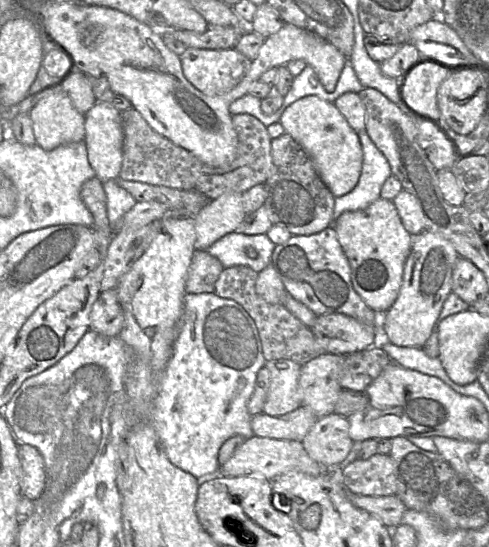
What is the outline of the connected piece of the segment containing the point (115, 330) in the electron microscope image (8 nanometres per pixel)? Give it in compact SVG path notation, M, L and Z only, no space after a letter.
M116 289L100 291L90 313L90 329L106 337L118 336L124 315Z

